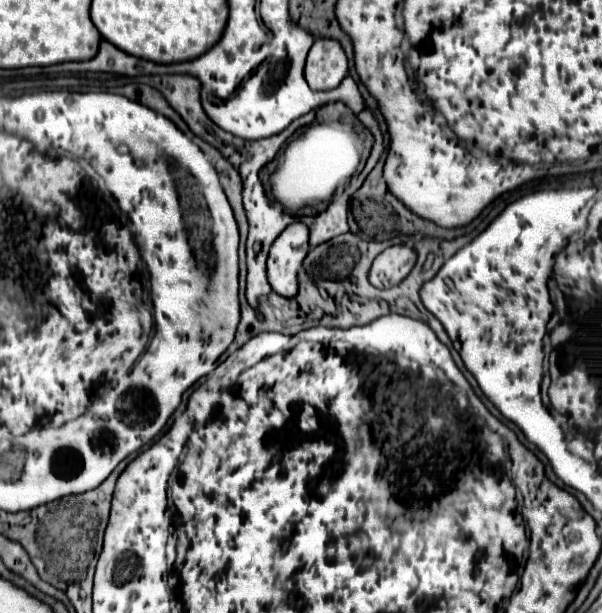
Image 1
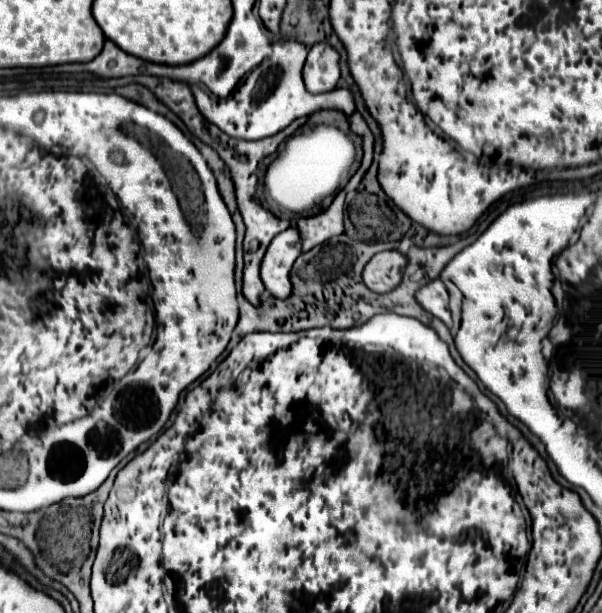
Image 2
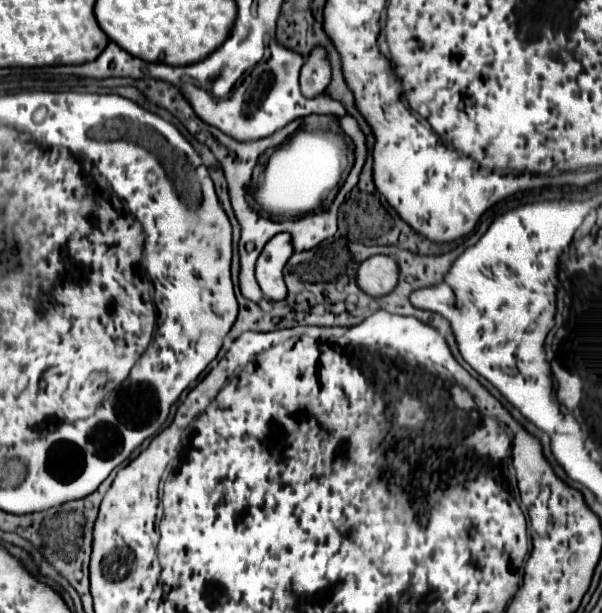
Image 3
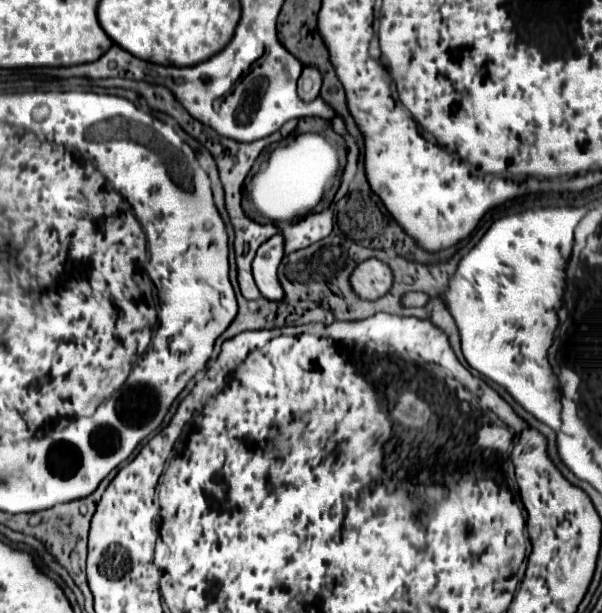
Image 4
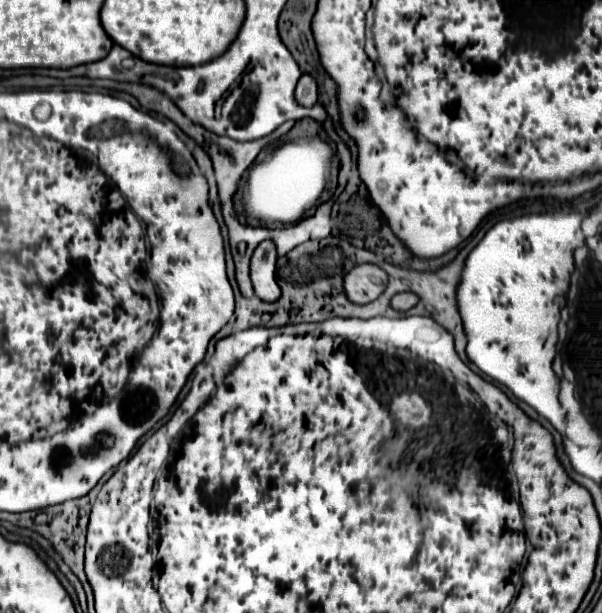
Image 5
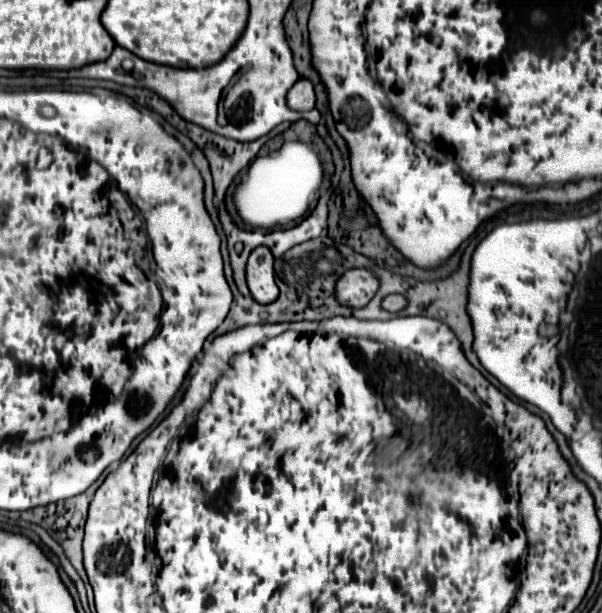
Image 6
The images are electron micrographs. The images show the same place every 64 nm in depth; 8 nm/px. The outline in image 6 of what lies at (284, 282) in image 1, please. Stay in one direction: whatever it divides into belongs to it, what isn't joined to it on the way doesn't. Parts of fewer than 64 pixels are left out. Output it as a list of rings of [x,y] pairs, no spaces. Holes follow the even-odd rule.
[[[258,246],[256,250],[252,250],[248,258],[246,282],[252,298],[258,304],[268,304],[278,296],[278,286],[272,276],[272,264],[274,264],[274,258],[266,246]]]

